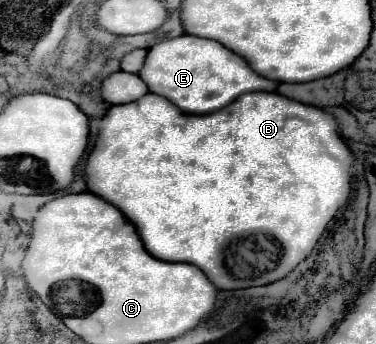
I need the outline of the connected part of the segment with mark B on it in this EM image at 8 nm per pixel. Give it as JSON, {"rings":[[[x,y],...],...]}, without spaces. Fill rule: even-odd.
{"rings":[[[267,91],[245,93],[241,95],[241,99],[235,99],[229,107],[223,107],[221,111],[209,113],[209,115],[183,113],[177,105],[169,103],[169,99],[147,93],[143,99],[137,99],[133,103],[113,105],[109,113],[103,117],[103,125],[99,129],[95,149],[91,151],[89,161],[87,161],[85,181],[91,193],[103,197],[105,201],[113,203],[125,213],[125,217],[137,227],[145,243],[145,249],[151,255],[163,261],[193,263],[201,267],[207,273],[207,277],[221,289],[243,289],[243,287],[253,287],[253,285],[269,285],[269,283],[283,279],[315,249],[327,225],[349,205],[349,199],[353,195],[353,173],[351,173],[353,163],[355,163],[353,151],[349,149],[343,135],[339,133],[339,123],[331,113],[313,105],[293,101],[279,93],[267,93]],[[251,235],[265,235],[265,243],[255,237],[251,239]]]}

